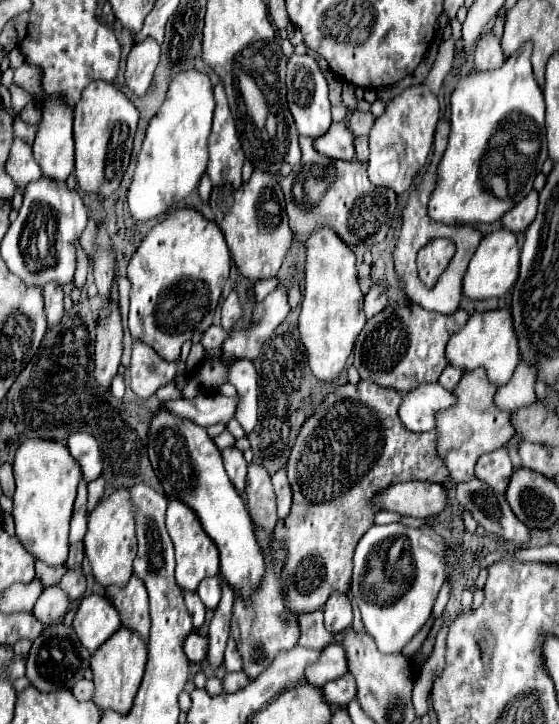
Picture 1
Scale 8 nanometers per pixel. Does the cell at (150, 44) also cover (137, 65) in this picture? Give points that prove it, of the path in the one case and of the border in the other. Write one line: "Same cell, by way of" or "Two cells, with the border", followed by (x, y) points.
Same cell, by way of (144, 55)

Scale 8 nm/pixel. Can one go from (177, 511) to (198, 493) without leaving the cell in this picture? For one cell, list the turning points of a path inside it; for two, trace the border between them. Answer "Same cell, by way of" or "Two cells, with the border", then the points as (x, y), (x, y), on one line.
Two cells, with the border (169, 500), (178, 499), (178, 501), (182, 501), (182, 503), (185, 503), (196, 512), (204, 531), (218, 548), (220, 558), (219, 574)

